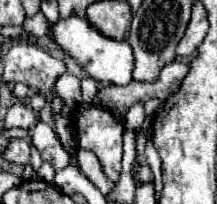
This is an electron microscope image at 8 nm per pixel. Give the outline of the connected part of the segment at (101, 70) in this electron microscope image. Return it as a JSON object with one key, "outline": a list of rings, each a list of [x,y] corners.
{"outline":[[[66,18],[60,20],[54,28],[50,28],[54,40],[62,46],[62,50],[66,54],[70,54],[78,66],[82,66],[92,78],[96,78],[102,84],[116,84],[116,86],[124,86],[132,82],[132,70],[134,70],[134,56],[132,56],[132,48],[128,42],[118,42],[112,38],[102,36],[100,32],[96,32],[88,20],[84,18]]]}

